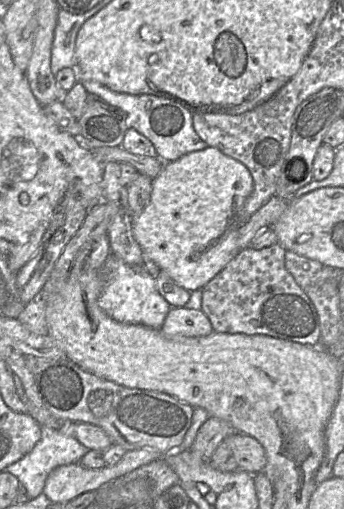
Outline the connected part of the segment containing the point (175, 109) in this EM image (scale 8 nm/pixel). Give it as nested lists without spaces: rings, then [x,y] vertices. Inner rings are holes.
[[[87,78],[79,80],[88,93],[103,98],[125,113],[128,128],[134,128],[148,138],[154,145],[157,158],[164,162],[175,161],[181,156],[205,149],[208,145],[196,133],[192,122],[192,113],[178,102],[152,94],[127,94],[116,92],[105,85]]]

